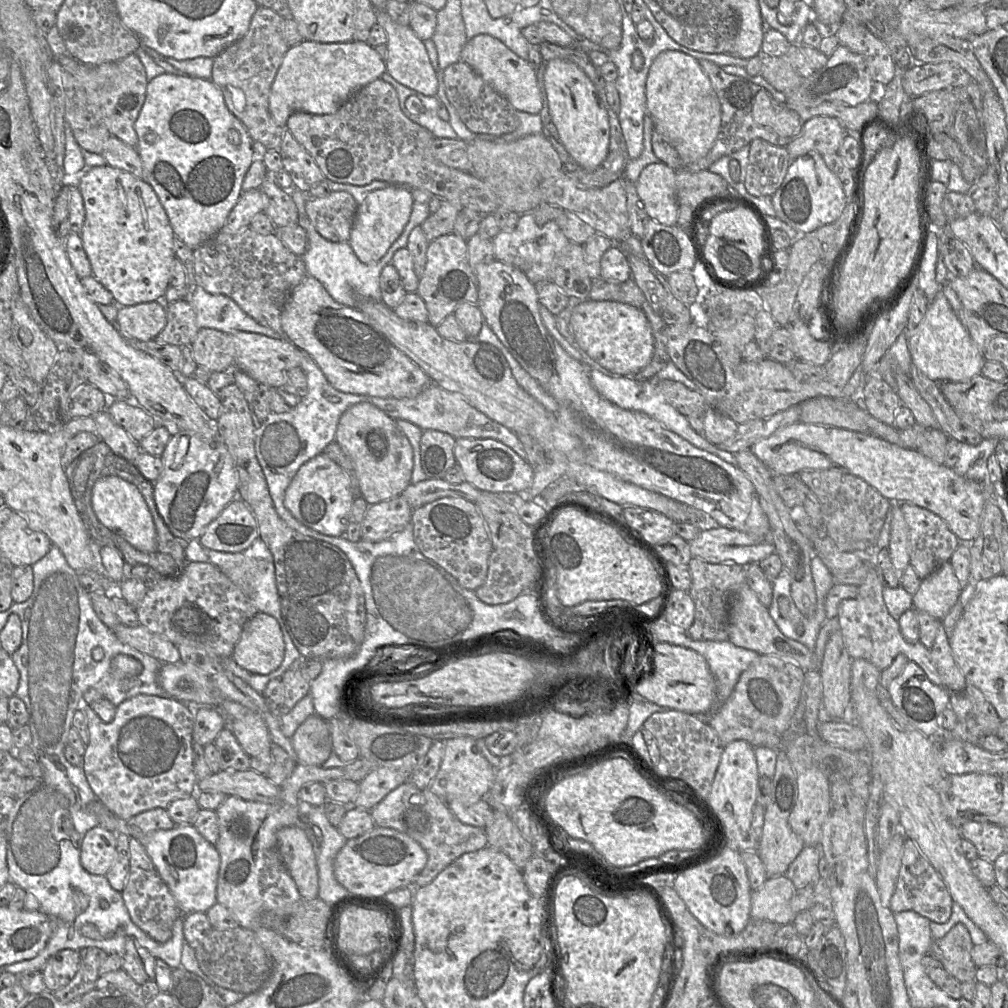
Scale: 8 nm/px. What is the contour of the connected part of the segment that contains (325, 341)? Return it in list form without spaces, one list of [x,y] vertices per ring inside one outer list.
[[[310,275],[305,276],[284,305],[281,328],[291,343],[315,361],[329,384],[341,392],[382,398],[412,398],[432,383],[430,377],[396,348],[358,308],[336,302],[323,285]]]

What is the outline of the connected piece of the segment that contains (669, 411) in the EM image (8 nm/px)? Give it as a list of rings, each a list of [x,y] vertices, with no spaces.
[[[669,361],[667,365],[656,376],[649,380],[637,380],[633,376],[611,377],[602,374],[596,370],[588,370],[590,381],[596,391],[606,400],[612,402],[618,407],[625,410],[639,411],[647,414],[651,418],[658,421],[663,427],[677,434],[693,446],[715,454],[723,461],[736,465],[735,454],[719,449],[716,445],[708,442],[703,434],[694,431],[688,423],[687,417],[680,414],[674,407],[669,404],[660,390],[660,382],[662,380],[672,380],[680,382],[691,390],[697,390],[695,384],[690,381],[677,367]]]

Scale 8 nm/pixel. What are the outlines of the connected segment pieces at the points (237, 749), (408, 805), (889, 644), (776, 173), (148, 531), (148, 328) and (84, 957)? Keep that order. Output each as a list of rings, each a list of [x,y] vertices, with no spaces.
[[[224,727],[213,744],[218,749],[222,770],[246,771],[251,757],[245,753],[229,727]]]
[[[405,782],[391,791],[381,802],[370,810],[377,827],[391,828],[415,840],[427,853],[424,868],[410,885],[414,889],[432,882],[436,876],[461,855],[488,846],[484,829],[465,825],[448,808],[446,802],[429,789],[419,789],[411,782]]]
[[[874,571],[867,575],[858,590],[856,598],[841,601],[837,615],[839,632],[851,658],[865,659],[883,671],[897,655],[903,654],[910,662],[916,663],[933,684],[942,686],[941,677],[931,661],[930,649],[919,642],[909,643],[902,636],[898,622],[887,610],[883,599],[884,588]]]
[[[754,139],[746,168],[746,190],[753,196],[772,196],[782,185],[791,162],[786,147]]]
[[[102,476],[93,485],[91,505],[98,520],[134,548],[144,552],[157,550],[157,535],[152,515],[143,495],[135,485],[117,476]]]
[[[159,300],[120,307],[115,326],[125,339],[148,341],[155,339],[166,323],[165,303]]]
[[[87,947],[79,951],[80,965],[74,978],[63,988],[53,992],[63,1003],[71,1002],[87,992],[96,989],[100,977],[99,967],[108,954],[97,947]]]

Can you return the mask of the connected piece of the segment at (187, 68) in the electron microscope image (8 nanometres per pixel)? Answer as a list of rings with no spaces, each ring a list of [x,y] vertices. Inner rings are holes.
[[[140,46],[155,62],[160,65],[165,73],[178,76],[194,77],[210,80],[213,66],[213,58],[198,57],[191,60],[175,60],[165,57],[155,50]]]

